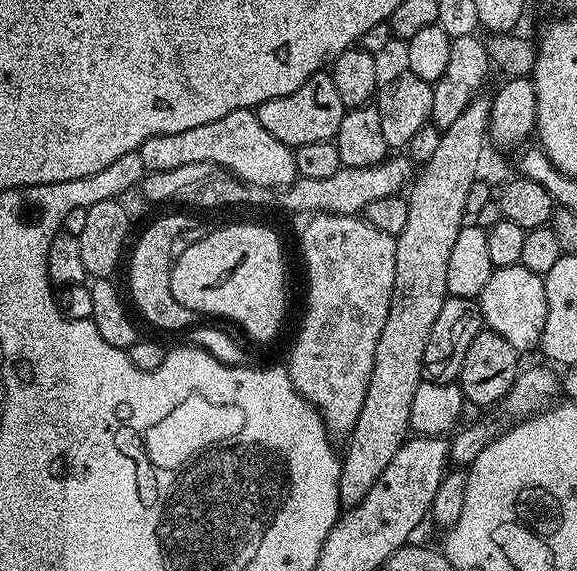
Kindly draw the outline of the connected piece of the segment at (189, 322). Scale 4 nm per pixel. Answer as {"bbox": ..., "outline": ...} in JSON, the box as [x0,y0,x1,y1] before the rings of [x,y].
{"bbox":[127,213,197,333],"outline":[[[171,213],[168,217],[159,217],[139,238],[134,241],[129,249],[131,262],[127,265],[127,285],[131,288],[130,304],[135,304],[134,312],[144,317],[155,329],[168,329],[171,333],[190,330],[196,324],[197,315],[189,307],[177,303],[173,299],[171,286],[171,266],[173,260],[169,253],[172,240],[185,228],[193,227],[197,223],[195,217],[186,217],[183,213]]]}

